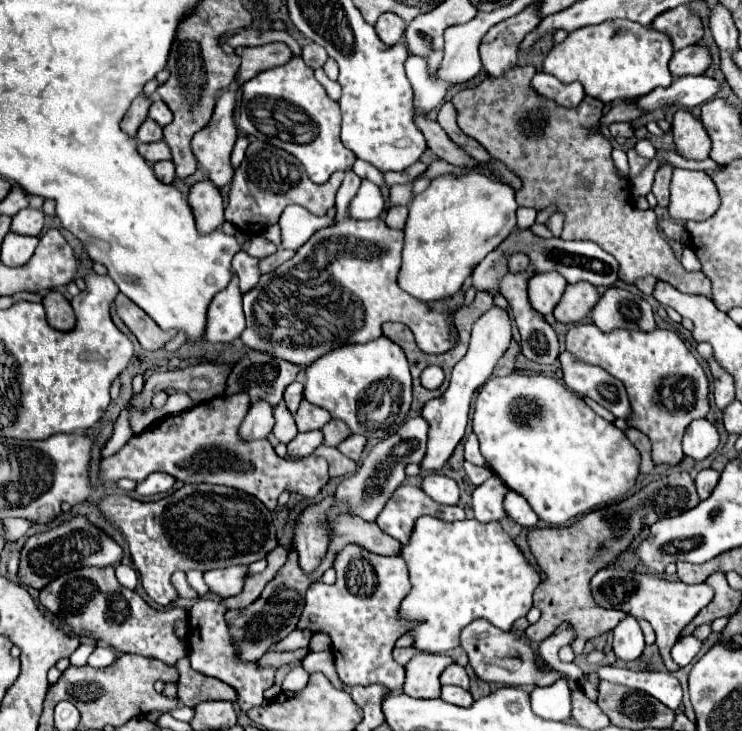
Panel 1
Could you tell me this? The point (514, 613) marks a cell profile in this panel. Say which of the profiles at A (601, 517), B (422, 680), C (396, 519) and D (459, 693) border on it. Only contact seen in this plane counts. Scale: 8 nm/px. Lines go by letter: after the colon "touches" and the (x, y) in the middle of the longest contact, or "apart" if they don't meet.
A: touches (533, 592)
B: touches (432, 652)
C: touches (433, 517)
D: apart

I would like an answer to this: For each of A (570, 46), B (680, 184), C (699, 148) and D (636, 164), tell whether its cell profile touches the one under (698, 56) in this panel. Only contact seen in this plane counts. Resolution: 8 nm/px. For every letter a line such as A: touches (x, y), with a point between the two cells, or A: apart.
A: touches (668, 65)
B: apart
C: apart
D: apart

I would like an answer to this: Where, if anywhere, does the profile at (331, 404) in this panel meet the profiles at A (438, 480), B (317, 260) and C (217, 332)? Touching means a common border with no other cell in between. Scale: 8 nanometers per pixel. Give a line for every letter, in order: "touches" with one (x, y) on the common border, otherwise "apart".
A: apart
B: touches (340, 347)
C: apart

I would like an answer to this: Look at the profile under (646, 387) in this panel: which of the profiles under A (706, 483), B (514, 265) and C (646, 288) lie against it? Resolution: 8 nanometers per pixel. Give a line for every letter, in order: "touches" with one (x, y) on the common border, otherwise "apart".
A: apart
B: apart
C: apart

